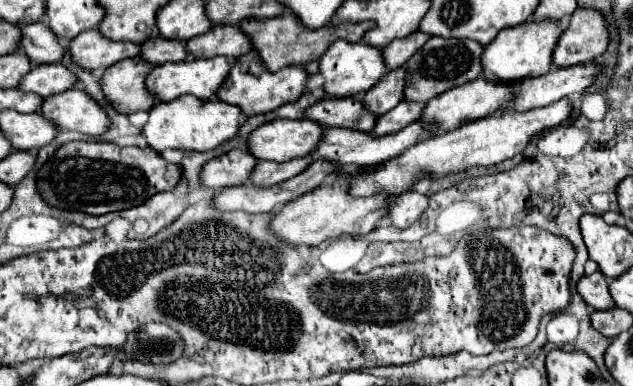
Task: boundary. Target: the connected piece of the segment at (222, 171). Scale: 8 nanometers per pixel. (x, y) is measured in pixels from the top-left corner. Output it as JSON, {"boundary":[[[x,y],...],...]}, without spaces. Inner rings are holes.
{"boundary":[[[234,148],[228,154],[208,160],[208,164],[204,164],[204,170],[200,170],[200,182],[212,190],[246,184],[256,162],[258,160],[248,154],[248,150]]]}

